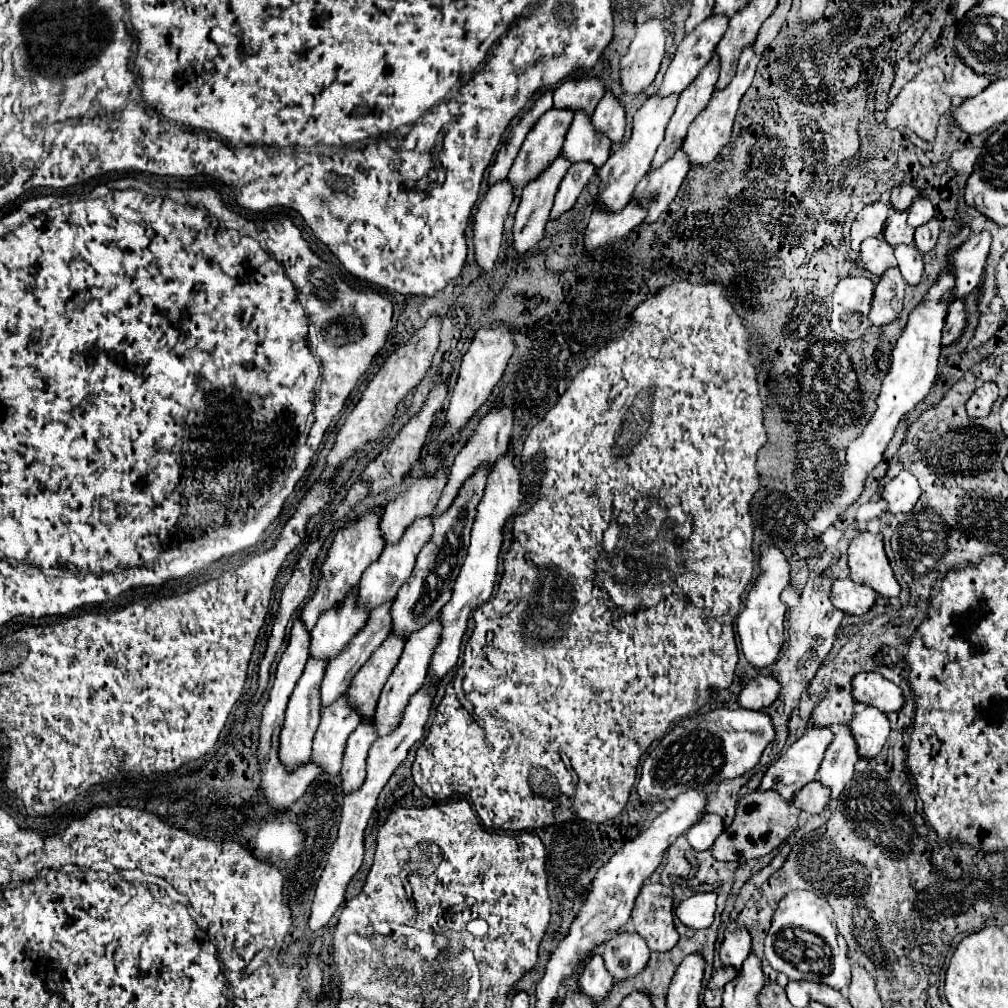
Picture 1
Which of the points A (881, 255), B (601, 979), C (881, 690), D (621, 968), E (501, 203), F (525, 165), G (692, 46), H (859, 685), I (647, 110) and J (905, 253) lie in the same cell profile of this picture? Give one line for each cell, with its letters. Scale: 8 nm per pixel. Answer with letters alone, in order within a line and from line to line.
A
B
C H
D
E
F
G
I
J

